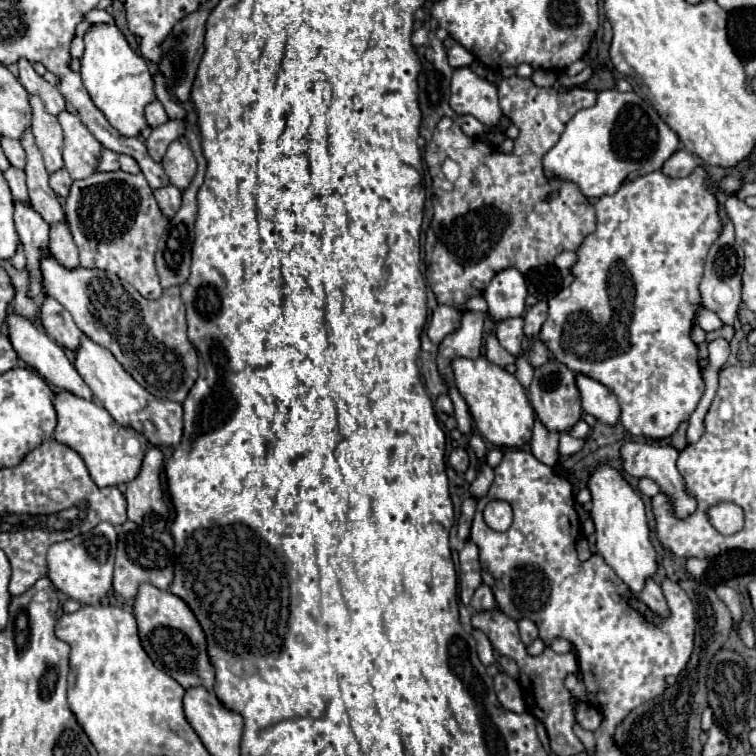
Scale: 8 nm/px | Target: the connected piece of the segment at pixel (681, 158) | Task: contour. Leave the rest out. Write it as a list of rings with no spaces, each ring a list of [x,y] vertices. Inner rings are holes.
[[[680,148],[680,150],[676,150],[676,152],[664,162],[662,172],[664,172],[666,176],[680,178],[680,176],[688,176],[688,174],[694,170],[694,166],[696,166],[696,158],[694,158],[688,150]]]

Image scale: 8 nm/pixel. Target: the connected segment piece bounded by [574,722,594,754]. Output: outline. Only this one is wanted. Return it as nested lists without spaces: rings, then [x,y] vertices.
[[[578,722],[574,724],[574,734],[582,740],[582,744],[584,744],[586,750],[588,750],[588,754],[592,754],[592,750],[594,750],[594,734],[592,734],[592,732],[586,732],[584,728],[580,728]]]

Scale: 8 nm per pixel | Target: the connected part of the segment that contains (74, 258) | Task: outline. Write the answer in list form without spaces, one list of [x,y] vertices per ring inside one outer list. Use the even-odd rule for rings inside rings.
[[[56,222],[50,226],[50,252],[64,264],[66,268],[78,266],[78,250],[72,242],[72,234],[66,222]]]

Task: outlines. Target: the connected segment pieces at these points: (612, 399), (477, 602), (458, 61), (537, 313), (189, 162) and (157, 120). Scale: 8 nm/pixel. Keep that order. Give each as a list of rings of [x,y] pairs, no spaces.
[[[576,374],[576,386],[582,396],[582,410],[592,414],[604,424],[616,424],[620,418],[620,406],[616,394],[608,390],[604,384],[588,378],[586,374]]]
[[[480,584],[480,588],[478,588],[478,590],[474,592],[474,596],[472,596],[472,602],[470,602],[470,606],[472,606],[476,612],[494,608],[494,606],[496,606],[496,600],[494,600],[494,594],[492,594],[490,586],[486,586],[486,584]]]
[[[446,36],[444,38],[444,46],[446,46],[446,52],[448,52],[448,62],[452,68],[462,68],[462,66],[470,66],[470,62],[474,60],[474,56],[464,48],[460,46],[454,38]]]
[[[538,302],[538,304],[534,304],[532,308],[526,310],[526,314],[524,314],[524,334],[528,338],[536,338],[540,334],[540,328],[546,320],[546,310],[548,310],[546,302]]]
[[[184,136],[176,138],[168,146],[166,156],[162,158],[162,166],[166,170],[166,176],[170,178],[170,184],[174,184],[176,188],[184,190],[190,184],[196,174],[196,158]]]
[[[154,100],[152,104],[148,104],[146,106],[146,120],[148,120],[148,124],[154,128],[154,126],[160,126],[160,124],[164,124],[166,120],[168,120],[168,116],[166,116],[166,112],[164,112],[164,106],[158,102],[158,100]]]

